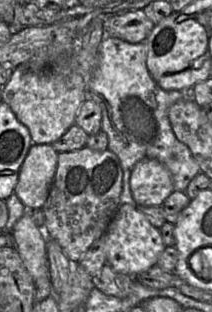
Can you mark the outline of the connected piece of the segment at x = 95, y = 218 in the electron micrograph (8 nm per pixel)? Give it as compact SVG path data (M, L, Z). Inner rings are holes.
M87 146L71 151L58 153L57 168L49 195L41 208L45 223L42 230L48 239L56 240L70 261L80 262L90 246L100 239L120 205L123 184L123 171L120 160L109 149L95 151Z

